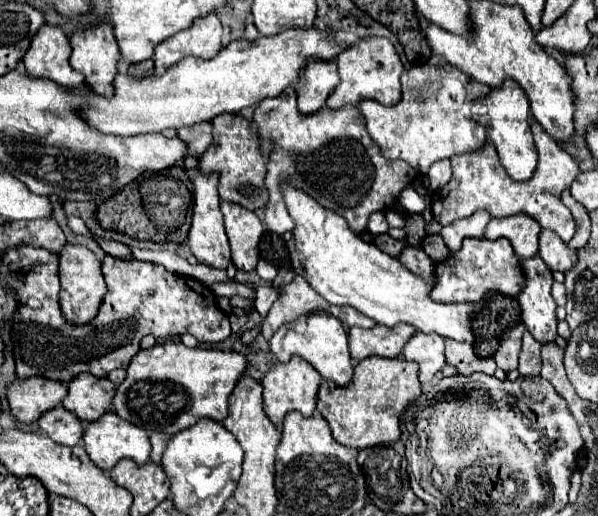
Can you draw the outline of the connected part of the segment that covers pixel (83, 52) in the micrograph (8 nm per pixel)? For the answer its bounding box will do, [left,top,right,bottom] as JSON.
[70,24,120,96]

